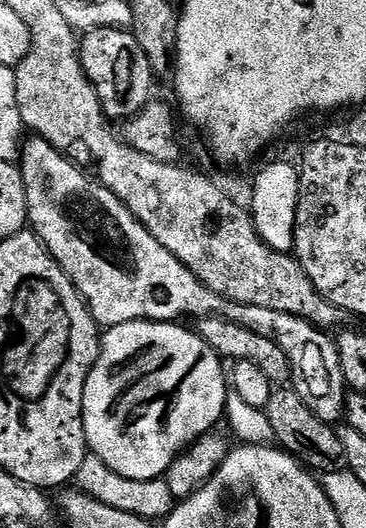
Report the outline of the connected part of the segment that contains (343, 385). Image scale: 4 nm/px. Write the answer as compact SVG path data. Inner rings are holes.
M28 137L22 143L17 159L19 171L23 173L25 196L27 197L27 220L30 229L45 244L47 251L57 260L57 264L67 273L69 280L79 289L79 295L87 303L93 320L100 328L110 328L117 324L130 322L174 322L192 318L227 318L230 322L249 328L277 344L289 358L291 365L290 385L309 404L309 408L321 420L332 424L344 421L347 409L349 387L343 369L341 356L334 337L324 332L312 322L306 322L301 316L289 312L273 312L273 308L257 308L257 304L241 304L223 298L213 292L169 248L161 245L133 216L130 208L109 188L105 188L87 171L69 161L64 154L44 138Z

